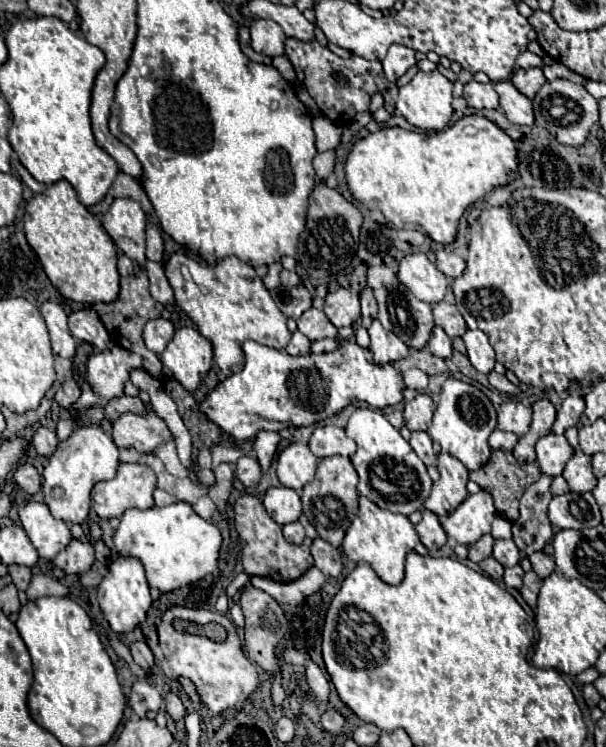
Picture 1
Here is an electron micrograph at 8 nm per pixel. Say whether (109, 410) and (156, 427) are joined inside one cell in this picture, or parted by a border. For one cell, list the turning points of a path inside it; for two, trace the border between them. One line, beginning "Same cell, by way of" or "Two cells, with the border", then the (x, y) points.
Two cells, with the border (113, 422), (122, 413), (143, 414), (145, 407), (140, 397)

